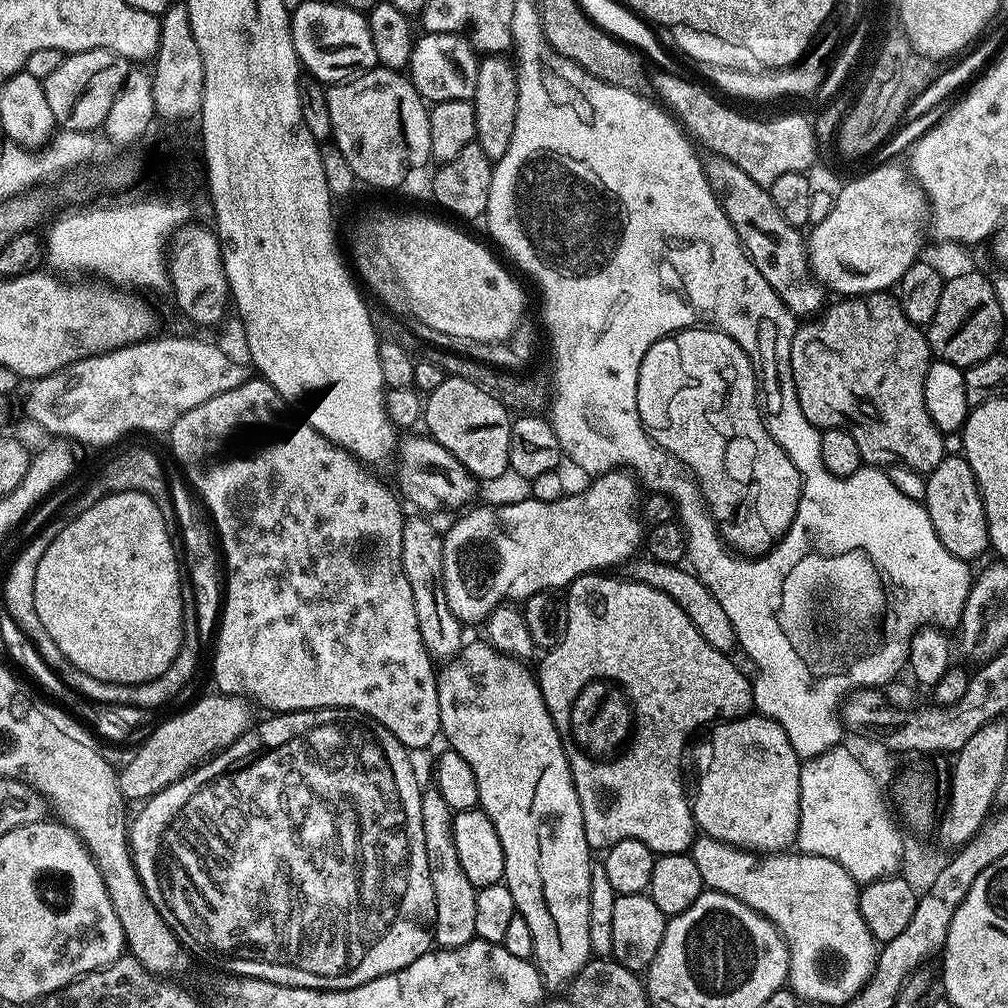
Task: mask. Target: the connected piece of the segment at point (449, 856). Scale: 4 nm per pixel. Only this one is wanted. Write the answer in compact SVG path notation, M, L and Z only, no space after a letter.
M428 782L420 789L422 798L422 830L426 838L426 862L430 866L430 882L434 886L434 906L436 907L436 925L432 927L434 944L437 949L457 948L466 946L476 939L474 930L474 902L476 901L477 888L466 878L462 871L462 864L458 862L458 852L452 838L453 811L442 798L442 794L436 789L435 783Z

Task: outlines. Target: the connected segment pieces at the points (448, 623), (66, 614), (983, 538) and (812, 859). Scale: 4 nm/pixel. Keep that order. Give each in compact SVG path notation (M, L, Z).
M420 514L412 515L416 516L409 515L402 530L402 570L406 570L406 582L410 582L410 594L414 594L414 614L418 614L418 630L428 655L437 661L448 662L460 653L466 637L462 621L456 617L454 610L450 610L450 602L446 600L444 538L441 529L436 529L428 521L431 519Z
M115 492L94 502L94 506L87 508L84 513L69 519L62 534L58 534L54 542L47 547L46 554L42 555L42 560L38 563L38 574L34 577L34 609L38 612L42 626L46 628L50 637L54 638L55 645L78 670L84 670L92 678L104 682L122 684L150 682L166 672L183 644L182 594L185 589L180 585L182 564L178 559L178 548L172 544L175 544L174 538L166 534L166 522L162 522L162 510L158 510L158 506L150 497L141 492Z
M945 455L944 460L938 462L935 470L927 473L926 480L928 480L928 485L924 488L922 503L928 509L930 522L938 534L942 546L946 546L946 550L950 550L950 554L954 554L959 560L969 562L975 561L975 556L982 555L984 551L987 553L990 545L988 543L988 523L986 522L986 514L984 513L984 503L980 497L980 487L976 485L974 474L963 455Z
M703 834L697 835L695 839L693 839L690 855L694 866L698 866L698 874L702 874L702 882L704 883L705 889L738 898L738 902L750 906L756 912L761 912L761 914L783 934L784 940L788 943L788 984L790 985L791 991L795 992L801 1001L816 1000L821 1006L828 1006L828 1004L842 1006L847 1000L854 998L864 989L864 983L872 977L872 972L876 969L878 944L877 941L872 939L870 930L866 926L866 922L860 913L860 888L856 881L850 878L850 874L846 874L846 870L842 870L842 866L838 866L838 862L830 862L830 858L822 858L821 856L806 856L796 850L764 854L758 859L757 853L749 849L735 848L733 844L727 844L721 840L715 840L713 836Z

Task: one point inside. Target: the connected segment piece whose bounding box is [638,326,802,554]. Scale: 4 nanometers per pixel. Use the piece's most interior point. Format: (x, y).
(752, 489)

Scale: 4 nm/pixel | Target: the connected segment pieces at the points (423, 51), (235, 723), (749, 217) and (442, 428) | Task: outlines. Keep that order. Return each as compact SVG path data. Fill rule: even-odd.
M424 32L415 37L412 56L408 59L407 75L416 92L425 102L471 100L478 82L478 53L464 34L455 32Z
M204 696L197 704L189 706L185 712L180 712L177 716L172 716L169 720L164 720L148 737L144 740L144 745L137 747L137 757L134 762L119 769L120 792L125 801L143 802L149 800L154 794L166 790L174 782L178 782L183 776L200 767L201 764L212 759L218 752L223 752L229 748L235 740L248 731L253 723L252 712L248 709L249 701L239 696Z
M712 158L709 161L706 164L708 180L758 274L762 274L762 278L770 282L770 290L774 290L774 294L782 298L793 316L815 317L825 307L826 289L812 273L805 233L790 226L790 222L786 222L782 214L778 214L778 206L774 206L774 198L770 198L765 185L754 182L750 174L742 174L742 170L738 170L738 166L734 166L729 160Z
M449 375L442 386L427 393L424 400L423 427L431 439L436 440L477 481L496 480L509 471L510 434L513 417L502 402L495 400L484 389L464 378Z

